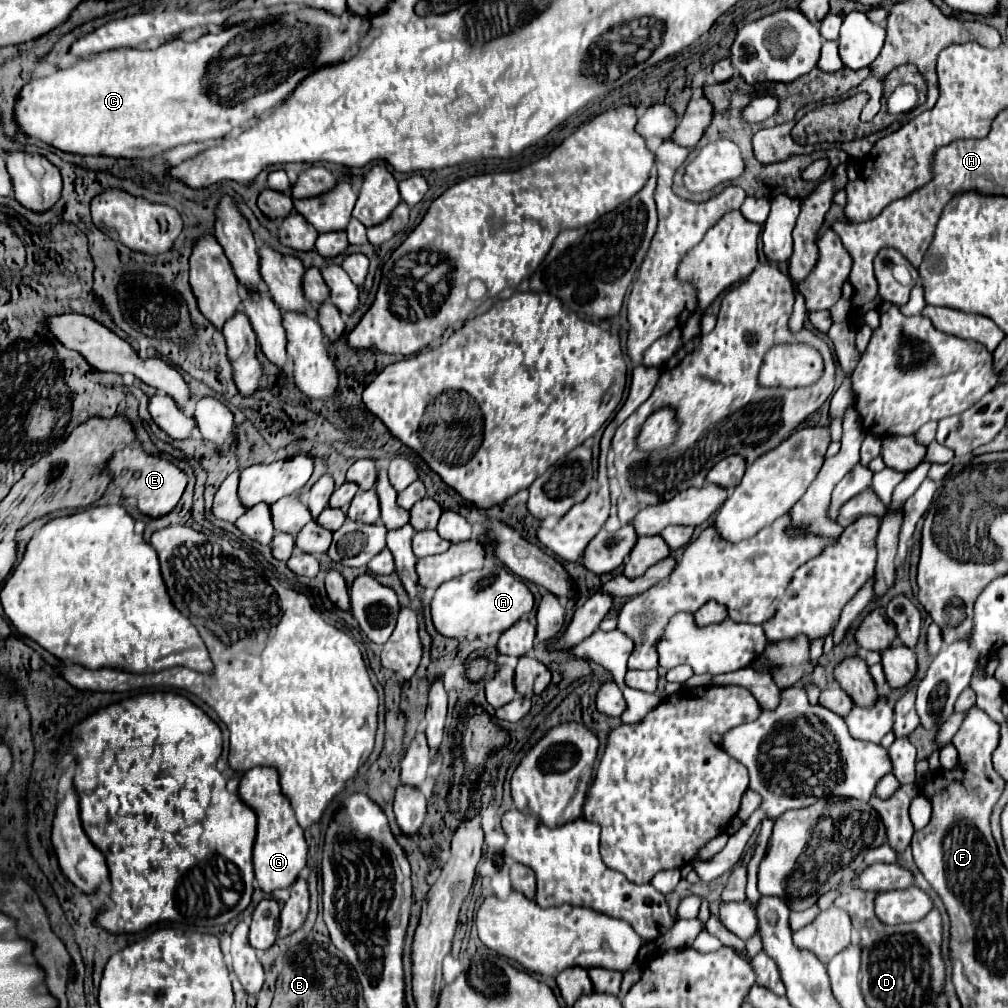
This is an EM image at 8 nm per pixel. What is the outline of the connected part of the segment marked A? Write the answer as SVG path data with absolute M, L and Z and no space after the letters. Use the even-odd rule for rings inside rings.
M507 568L479 570L453 578L437 588L431 602L431 616L435 628L449 638L483 636L491 632L503 632L519 618L527 616L535 606L531 590Z

